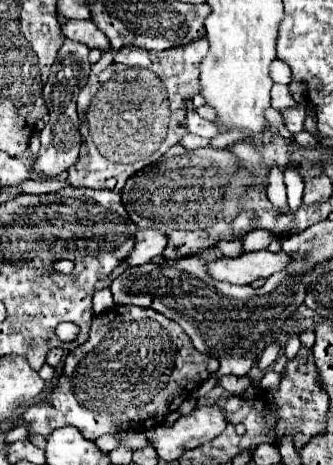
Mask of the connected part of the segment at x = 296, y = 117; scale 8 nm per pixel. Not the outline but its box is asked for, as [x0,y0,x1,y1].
[283,104,305,134]

